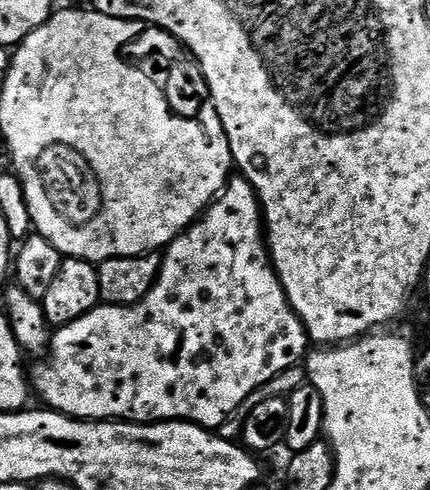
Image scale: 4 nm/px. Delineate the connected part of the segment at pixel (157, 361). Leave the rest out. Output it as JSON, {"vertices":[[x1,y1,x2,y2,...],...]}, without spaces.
{"vertices":[[237,174,225,185,225,191,201,213,201,217,164,249,157,281,138,304,102,303,83,314,83,318,75,318,75,322,62,324,52,333,44,357,45,363,38,368,35,378,33,377,33,388,36,393,38,391,43,395,46,403,44,405,48,409,61,412,64,416,73,416,77,420,116,420,135,424,186,420,188,424,197,424,201,428,220,430,223,422,227,422,227,418,231,418,231,414,235,414,239,406,243,406,262,391,260,388,264,384,271,383,280,372,287,371,292,364,300,365,310,344,303,322,289,305,287,294,273,268,273,259,269,257,269,245,265,242,261,204,257,201,257,192,245,181,244,176]]}

